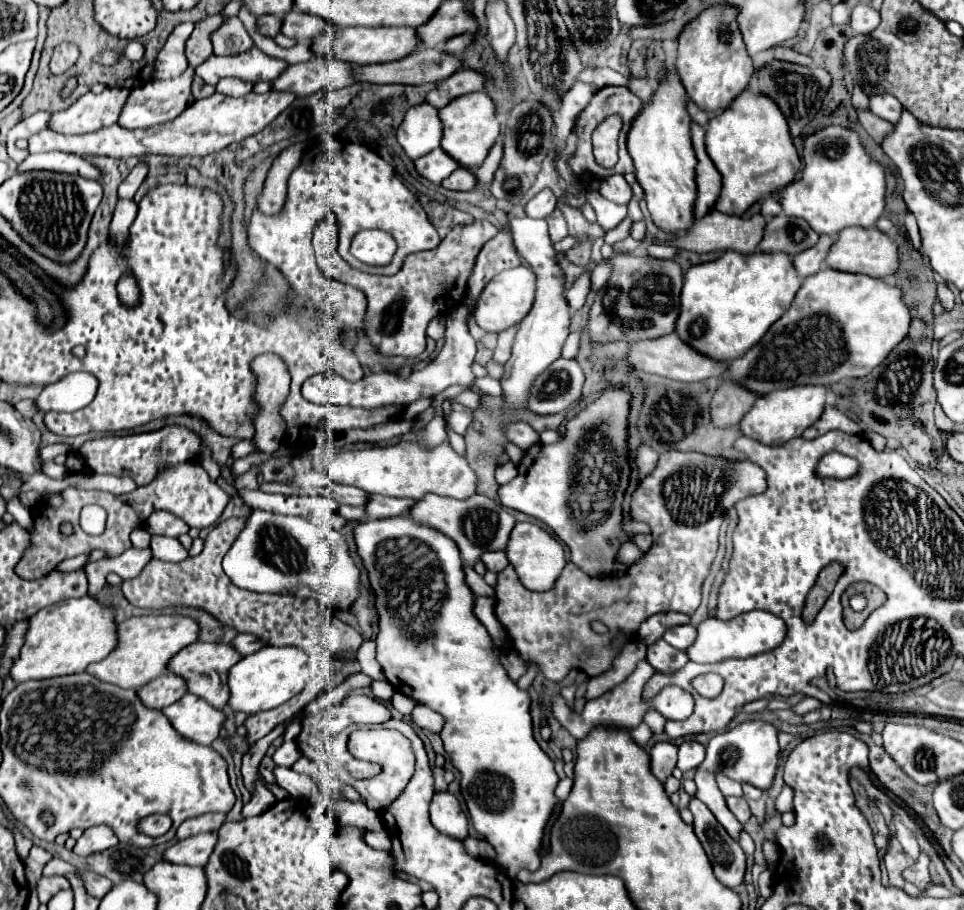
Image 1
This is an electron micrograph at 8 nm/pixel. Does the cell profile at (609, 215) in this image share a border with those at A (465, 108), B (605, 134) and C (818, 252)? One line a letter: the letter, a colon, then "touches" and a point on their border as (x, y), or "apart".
A: apart
B: apart
C: apart

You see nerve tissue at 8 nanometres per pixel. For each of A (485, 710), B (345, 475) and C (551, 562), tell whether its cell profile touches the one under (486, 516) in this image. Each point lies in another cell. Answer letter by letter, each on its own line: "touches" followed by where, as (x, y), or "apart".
A: touches (439, 531)
B: touches (446, 496)
C: touches (509, 536)

